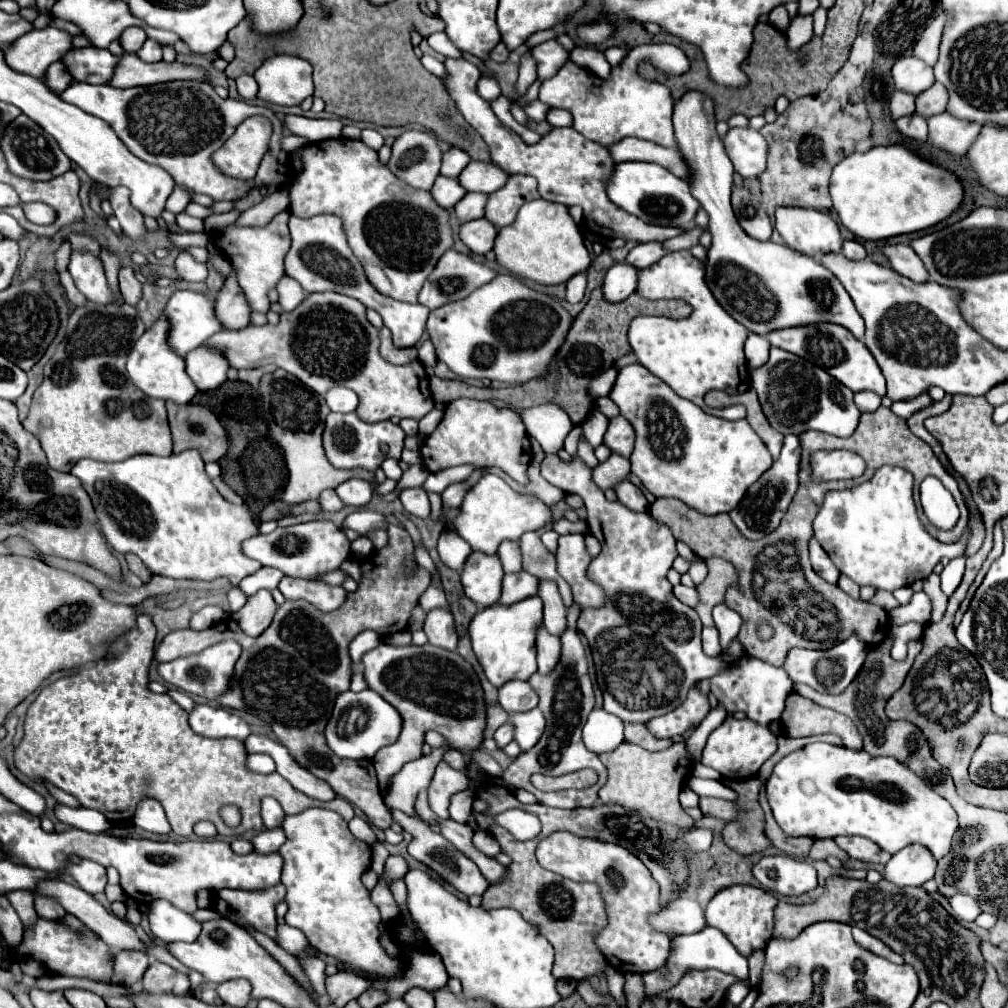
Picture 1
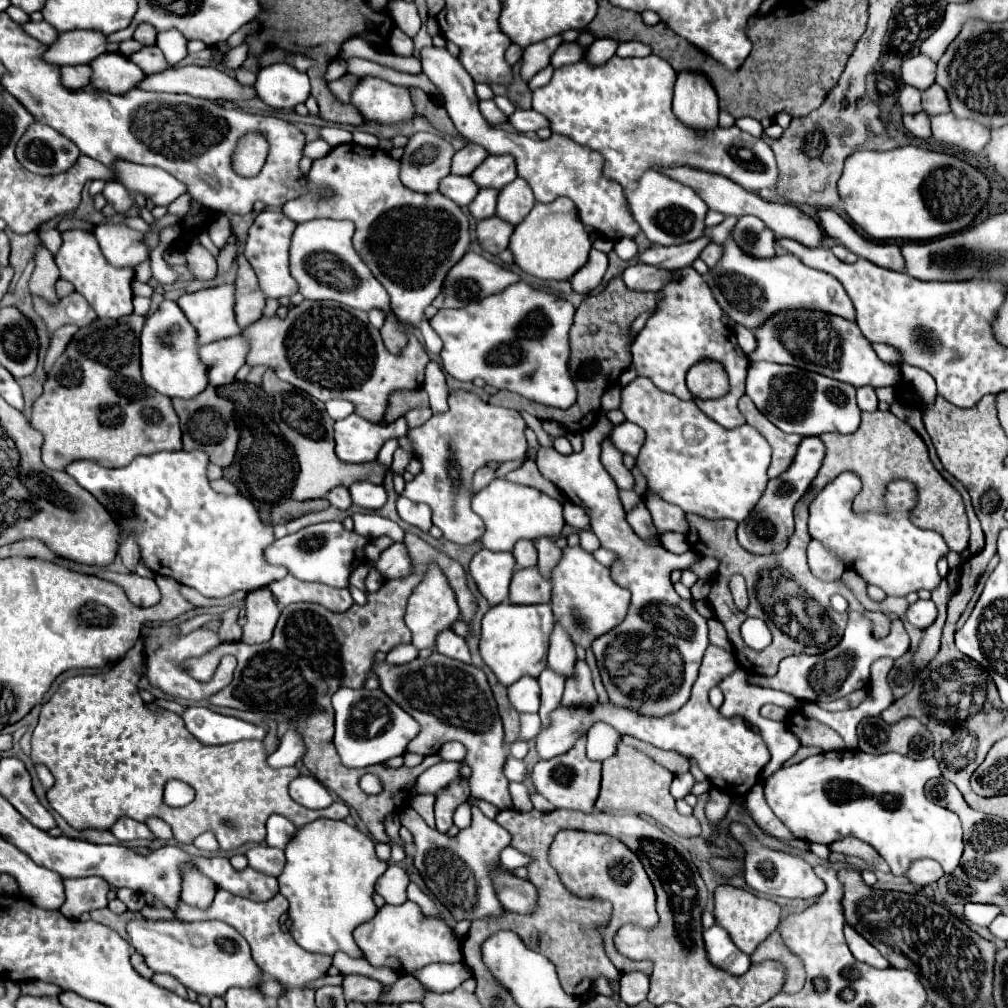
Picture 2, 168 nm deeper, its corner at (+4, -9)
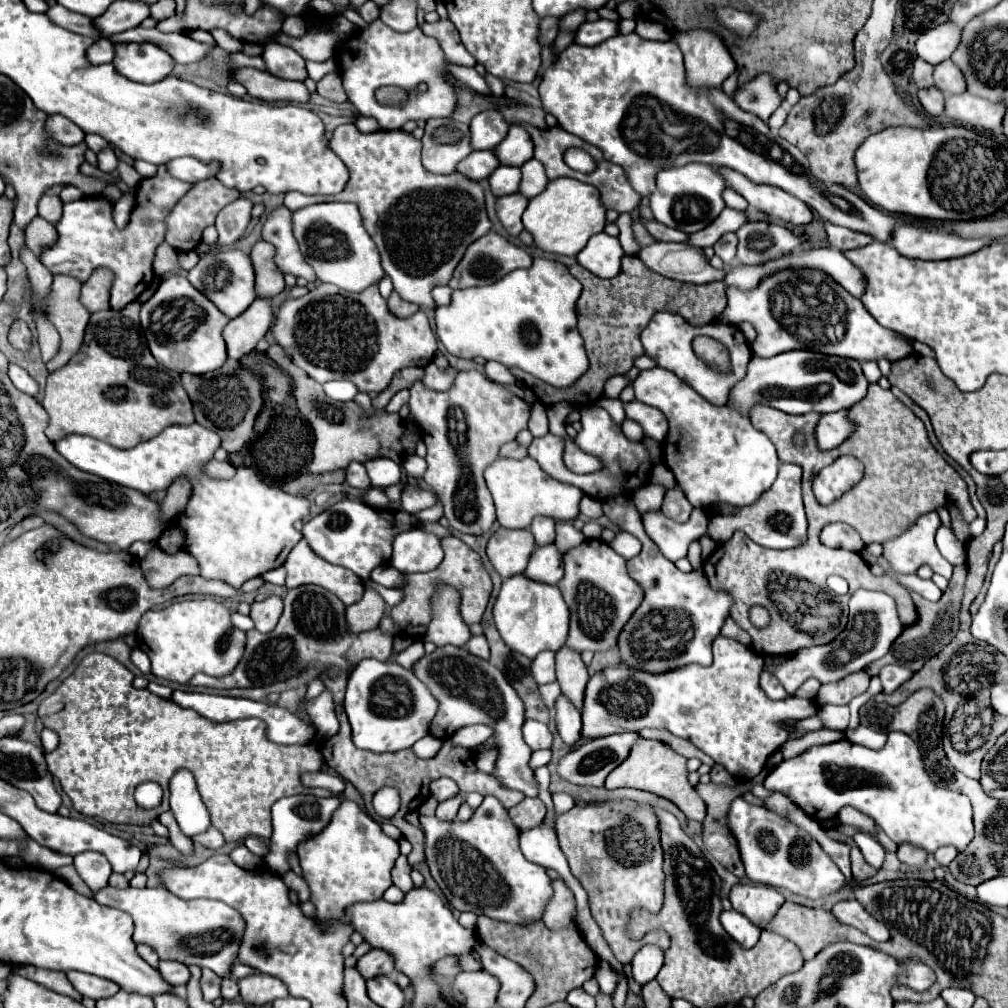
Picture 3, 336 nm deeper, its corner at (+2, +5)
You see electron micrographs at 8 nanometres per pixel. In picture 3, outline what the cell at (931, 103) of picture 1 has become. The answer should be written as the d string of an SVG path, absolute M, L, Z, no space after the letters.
M949 59L935 67L933 79L935 79L935 87L941 89L945 95L953 95L953 93L963 93L965 91L965 79L963 79L961 71Z

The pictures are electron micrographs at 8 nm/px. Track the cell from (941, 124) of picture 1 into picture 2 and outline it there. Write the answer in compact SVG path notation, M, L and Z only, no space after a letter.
M953 113L931 117L933 137L945 145L953 145L971 155L983 153L989 143L989 129L973 119L957 119Z

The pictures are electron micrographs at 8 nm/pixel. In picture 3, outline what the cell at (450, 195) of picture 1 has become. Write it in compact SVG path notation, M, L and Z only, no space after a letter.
M473 151L457 165L457 171L465 177L471 177L471 181L483 181L497 167L499 167L499 161L493 151Z

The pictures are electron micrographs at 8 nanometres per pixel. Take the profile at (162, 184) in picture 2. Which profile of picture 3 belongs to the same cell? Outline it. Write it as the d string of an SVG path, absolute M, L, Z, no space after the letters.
M181 157L181 159L169 161L167 169L169 169L171 177L177 177L177 179L187 181L187 183L197 183L197 181L213 177L219 167L217 167L217 163L205 165L193 157Z

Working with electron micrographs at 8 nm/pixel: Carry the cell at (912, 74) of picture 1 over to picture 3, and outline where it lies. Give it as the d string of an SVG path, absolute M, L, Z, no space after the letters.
M943 23L943 25L923 33L917 39L915 53L923 61L929 61L929 65L939 65L941 61L949 59L951 53L957 49L959 35L961 35L959 27L955 27L951 23Z

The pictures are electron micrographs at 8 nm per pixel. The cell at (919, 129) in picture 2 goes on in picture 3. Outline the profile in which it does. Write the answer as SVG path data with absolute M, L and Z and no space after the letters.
M935 87L921 89L917 93L917 99L919 99L919 103L921 103L921 107L925 109L927 115L939 117L943 113L943 101L945 101L945 97L943 97L943 93L939 89L935 89Z

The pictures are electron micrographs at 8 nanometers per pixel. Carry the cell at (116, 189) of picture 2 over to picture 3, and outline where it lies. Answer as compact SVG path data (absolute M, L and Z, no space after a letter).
M103 149L99 155L97 155L97 159L99 159L99 169L101 171L105 171L105 173L111 173L111 171L115 171L115 167L117 167L117 157L115 157L115 153L113 153L113 149Z

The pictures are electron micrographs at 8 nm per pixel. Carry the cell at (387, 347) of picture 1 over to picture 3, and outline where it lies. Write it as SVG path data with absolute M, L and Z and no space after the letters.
M393 291L391 297L387 299L387 307L395 317L409 317L413 313L417 313L417 305L411 305L407 301L401 301L401 297Z

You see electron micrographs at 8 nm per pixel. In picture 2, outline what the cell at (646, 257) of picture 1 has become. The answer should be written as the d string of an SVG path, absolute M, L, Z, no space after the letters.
M701 237L697 241L691 241L691 243L685 243L685 245L679 245L679 247L663 247L663 245L651 245L645 253L639 255L639 259L643 263L651 263L655 267L663 267L667 271L677 271L677 269L683 269L683 267L689 267L697 257L699 253L711 243L709 237Z

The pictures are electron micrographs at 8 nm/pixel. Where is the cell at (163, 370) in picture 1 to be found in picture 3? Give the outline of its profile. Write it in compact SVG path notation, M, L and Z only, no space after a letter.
M181 275L165 279L155 295L141 307L141 327L147 345L159 365L177 373L209 373L219 369L227 359L221 329L229 319Z

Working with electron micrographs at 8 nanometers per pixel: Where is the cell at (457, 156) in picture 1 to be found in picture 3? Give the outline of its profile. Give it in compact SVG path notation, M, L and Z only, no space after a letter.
M489 109L475 115L469 129L471 129L473 151L485 151L485 149L495 149L505 139L509 123L501 117L497 109Z

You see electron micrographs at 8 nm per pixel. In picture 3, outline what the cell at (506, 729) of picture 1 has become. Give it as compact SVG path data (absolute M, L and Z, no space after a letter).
M553 681L553 683L549 683L549 685L539 687L539 691L541 691L541 701L545 701L545 707L551 709L553 703L555 703L555 697L561 693L561 687L559 687L557 681Z

